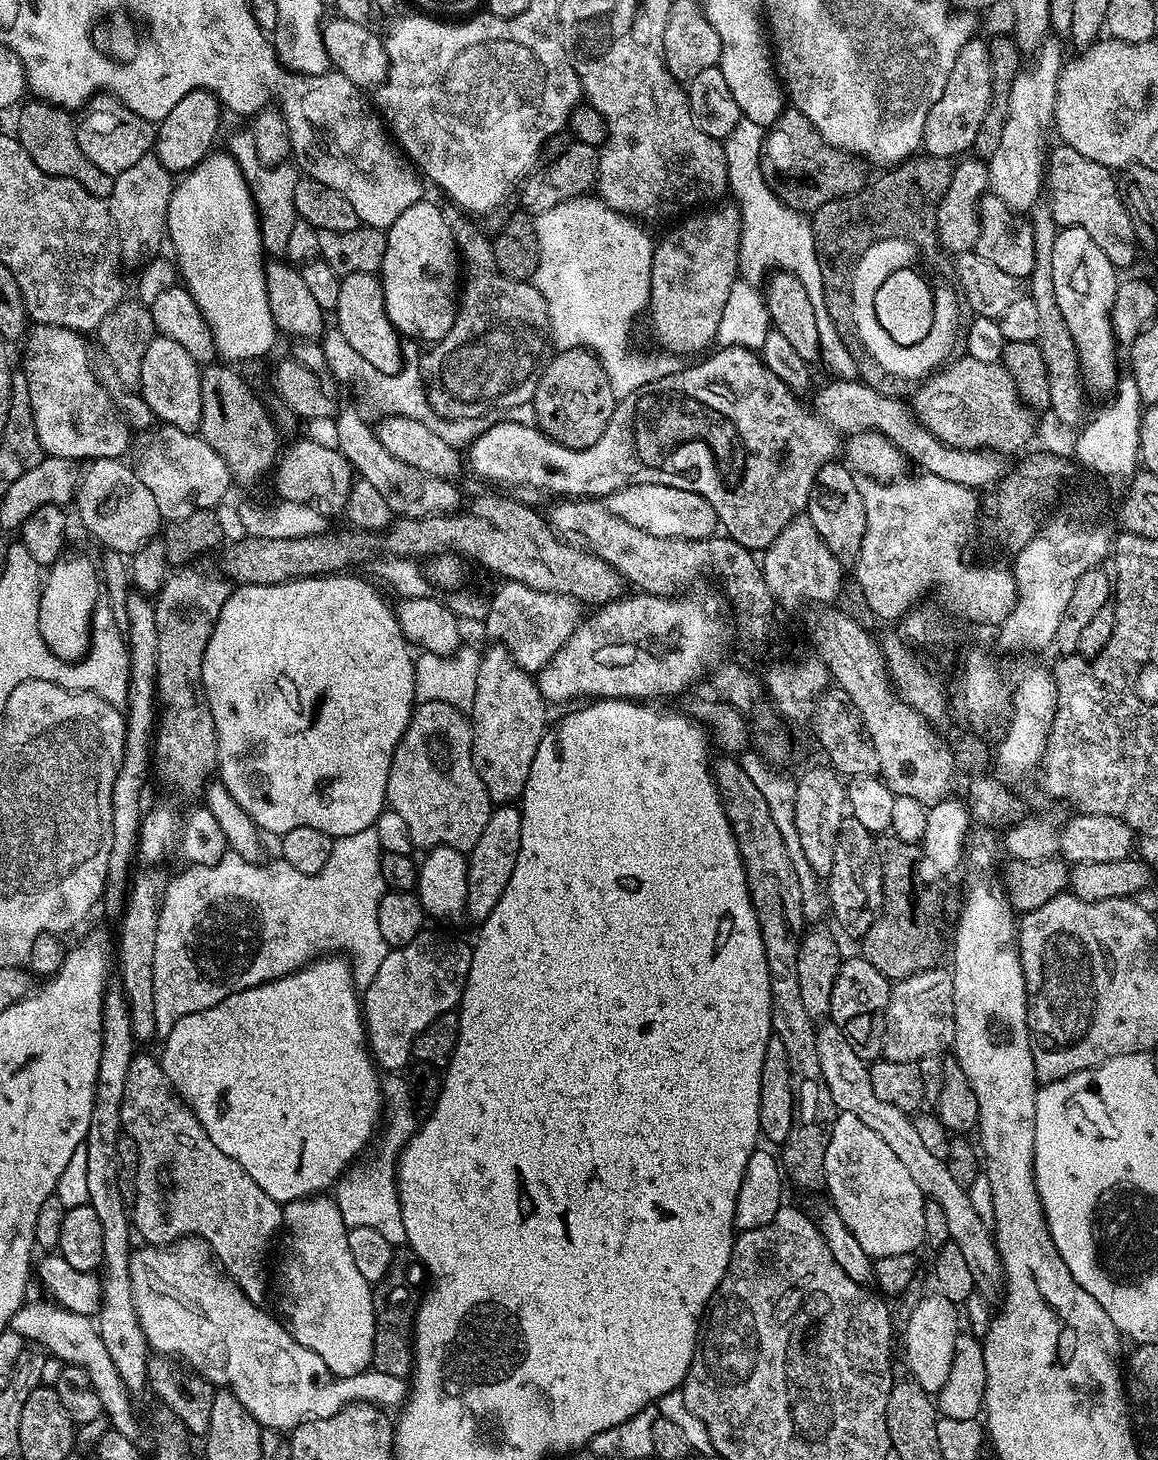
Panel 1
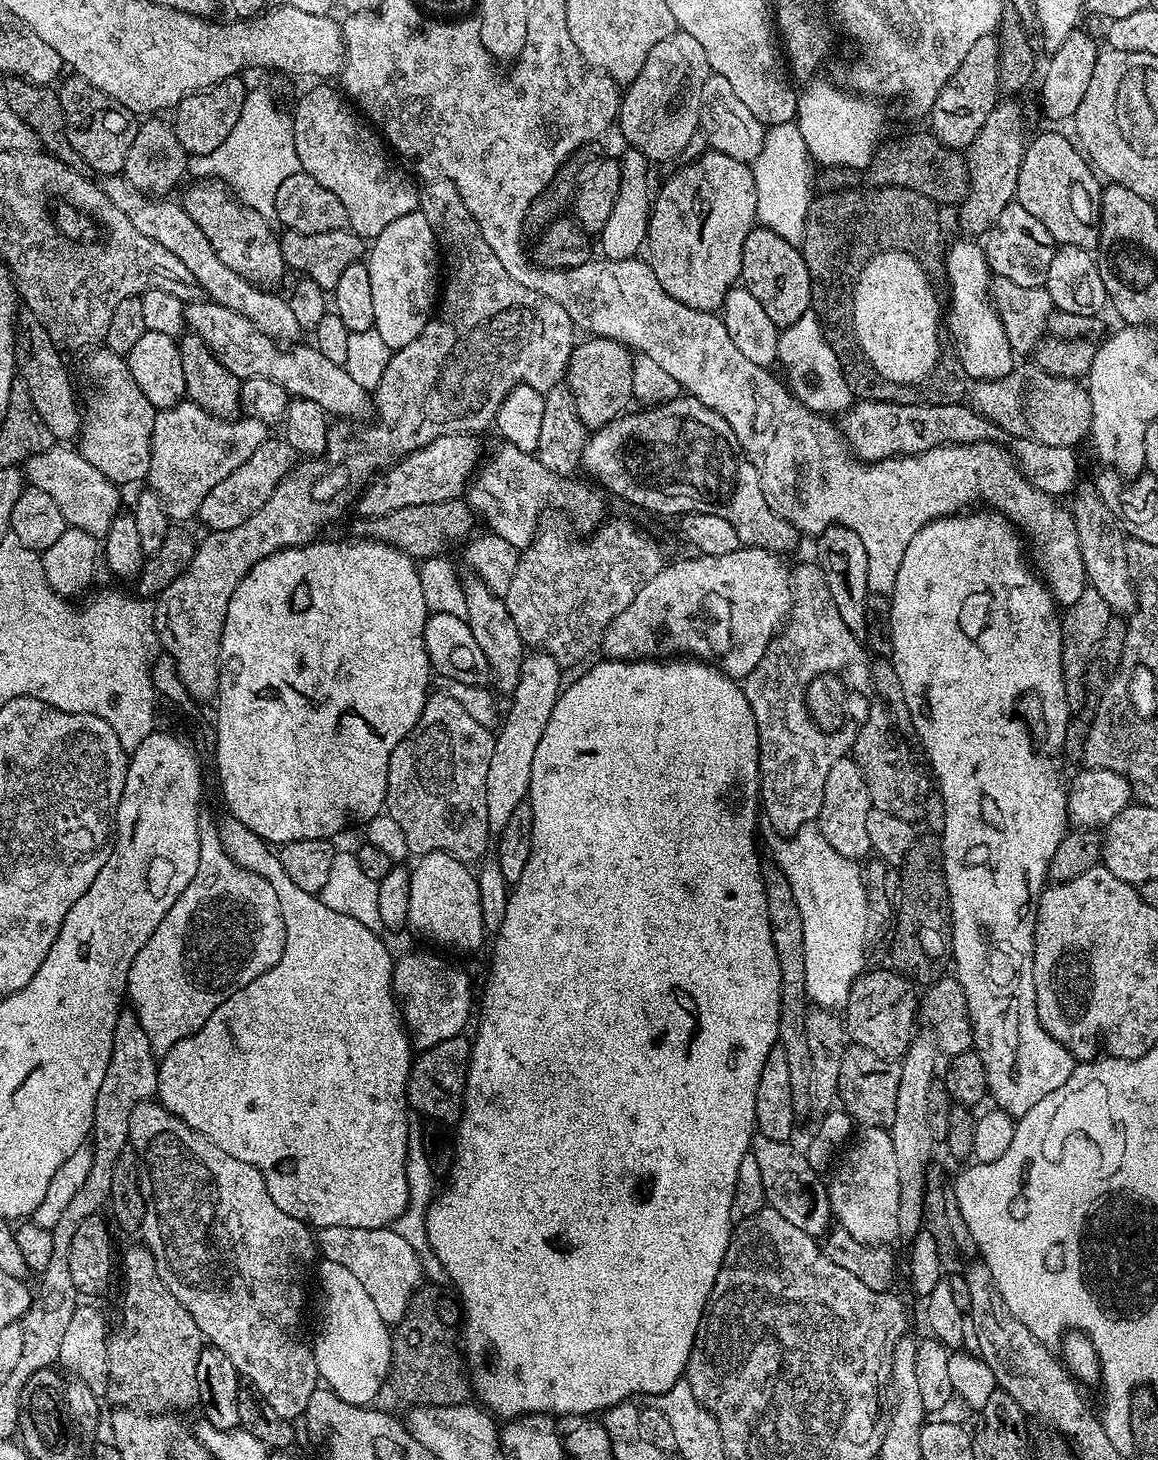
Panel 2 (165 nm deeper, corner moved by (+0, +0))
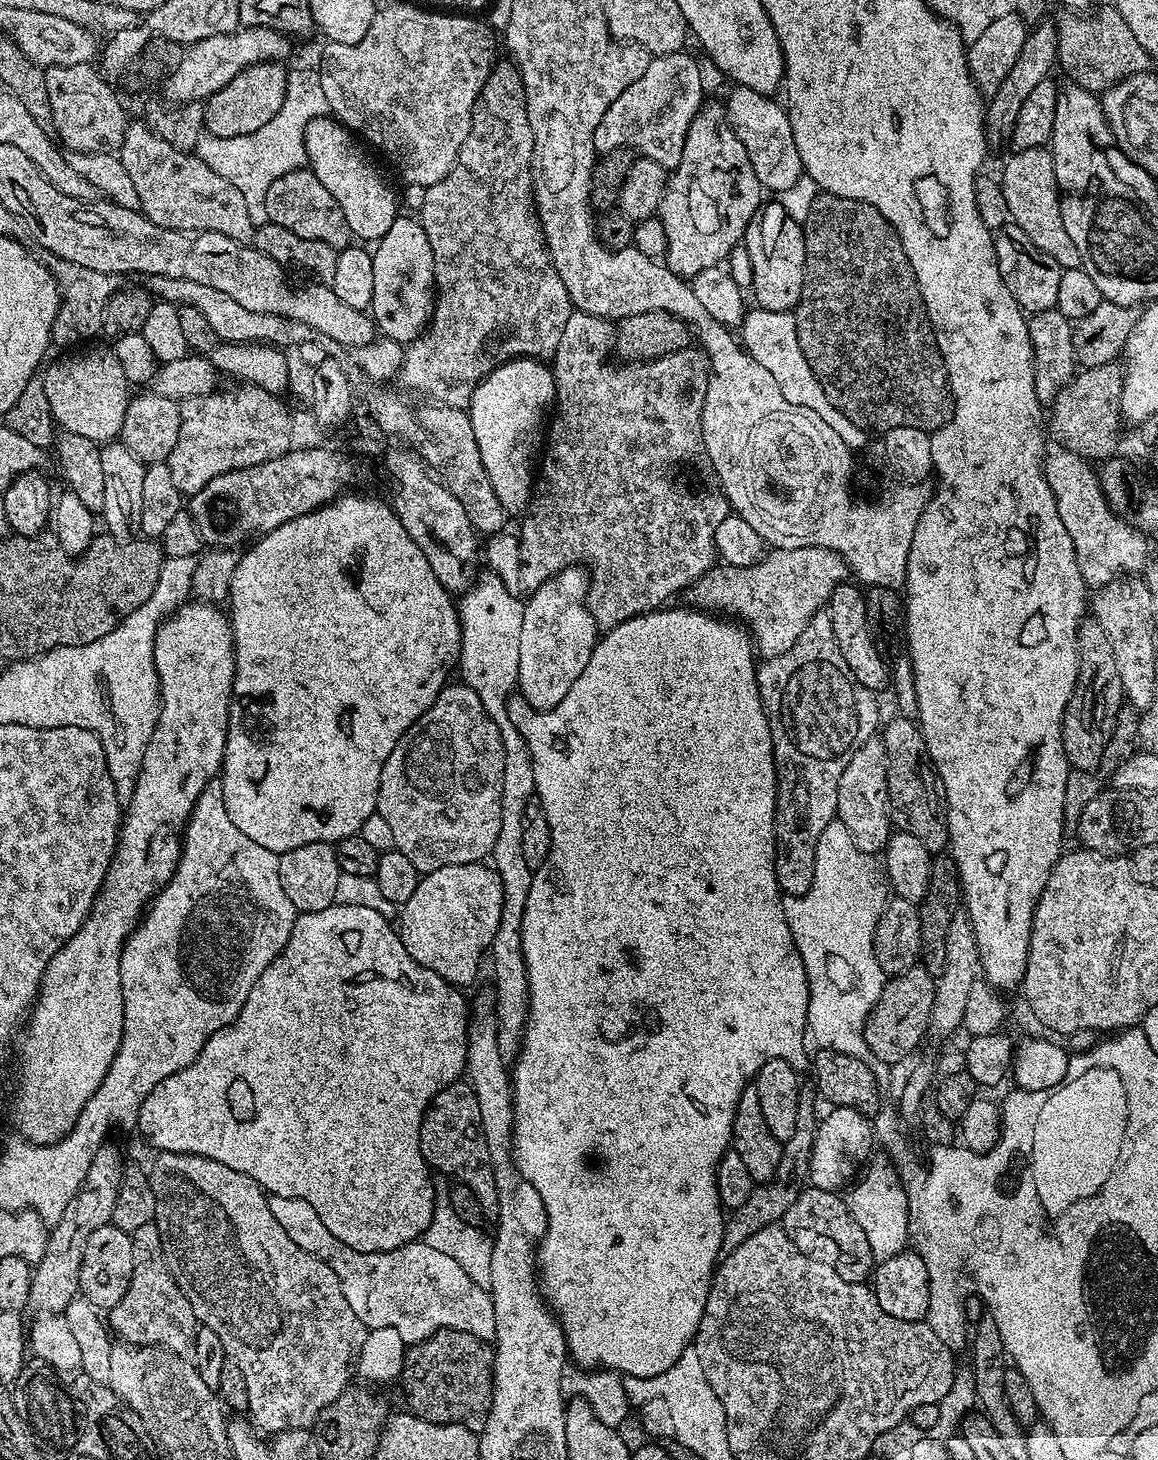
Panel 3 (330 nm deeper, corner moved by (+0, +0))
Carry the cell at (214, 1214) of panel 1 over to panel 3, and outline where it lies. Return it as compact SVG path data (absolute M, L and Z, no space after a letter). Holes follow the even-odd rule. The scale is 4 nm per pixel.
M160 1152L157 1157L152 1168L150 1164L147 1173L150 1186L154 1190L154 1214L156 1215L154 1223L158 1226L158 1234L162 1238L160 1248L164 1252L164 1261L168 1264L174 1282L178 1282L178 1290L186 1294L186 1302L190 1302L197 1321L203 1327L214 1330L214 1334L218 1334L218 1339L222 1341L224 1347L225 1357L232 1359L238 1366L238 1370L246 1374L247 1415L251 1423L257 1429L260 1427L261 1433L268 1432L267 1434L286 1432L295 1428L311 1429L319 1421L320 1412L326 1410L326 1406L330 1406L330 1402L334 1402L338 1394L342 1394L344 1389L349 1387L351 1380L348 1379L353 1379L356 1356L360 1353L366 1335L364 1324L356 1317L354 1310L350 1310L350 1302L346 1302L346 1294L342 1294L338 1274L334 1274L334 1270L330 1270L326 1262L302 1250L302 1246L294 1246L294 1242L290 1242L286 1230L282 1230L274 1214L270 1214L268 1196L260 1184L254 1182L254 1178L238 1170L230 1170L230 1166L222 1166L222 1162L214 1162L214 1158L202 1158L185 1152Z

